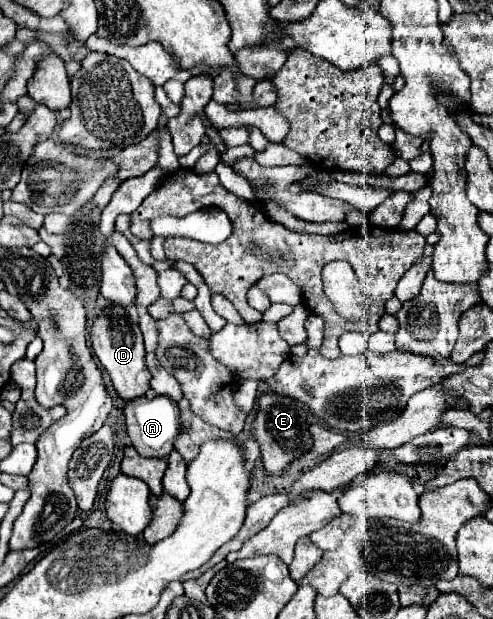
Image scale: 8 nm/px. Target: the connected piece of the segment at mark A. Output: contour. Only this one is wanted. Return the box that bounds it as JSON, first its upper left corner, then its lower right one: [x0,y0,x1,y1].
[124,396,180,458]

